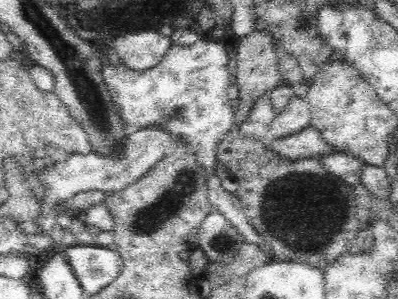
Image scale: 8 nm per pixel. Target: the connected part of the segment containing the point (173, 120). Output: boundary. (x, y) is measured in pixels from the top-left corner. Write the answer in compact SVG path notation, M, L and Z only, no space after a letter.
M207 37L194 45L172 44L158 67L136 72L113 60L105 62L102 73L108 93L118 106L120 118L128 126L128 129L132 131L144 126L164 126L174 136L181 137L196 152L199 164L206 170L209 202L212 208L220 212L228 220L228 223L236 228L246 243L260 246L265 243L265 239L252 227L235 194L228 193L220 184L221 179L216 175L216 167L219 163L214 151L218 141L231 131L234 116L234 109L230 106L231 99L228 97L229 85L233 79L233 61L229 58L229 52L229 48L224 43L219 42L218 39L212 40Z

